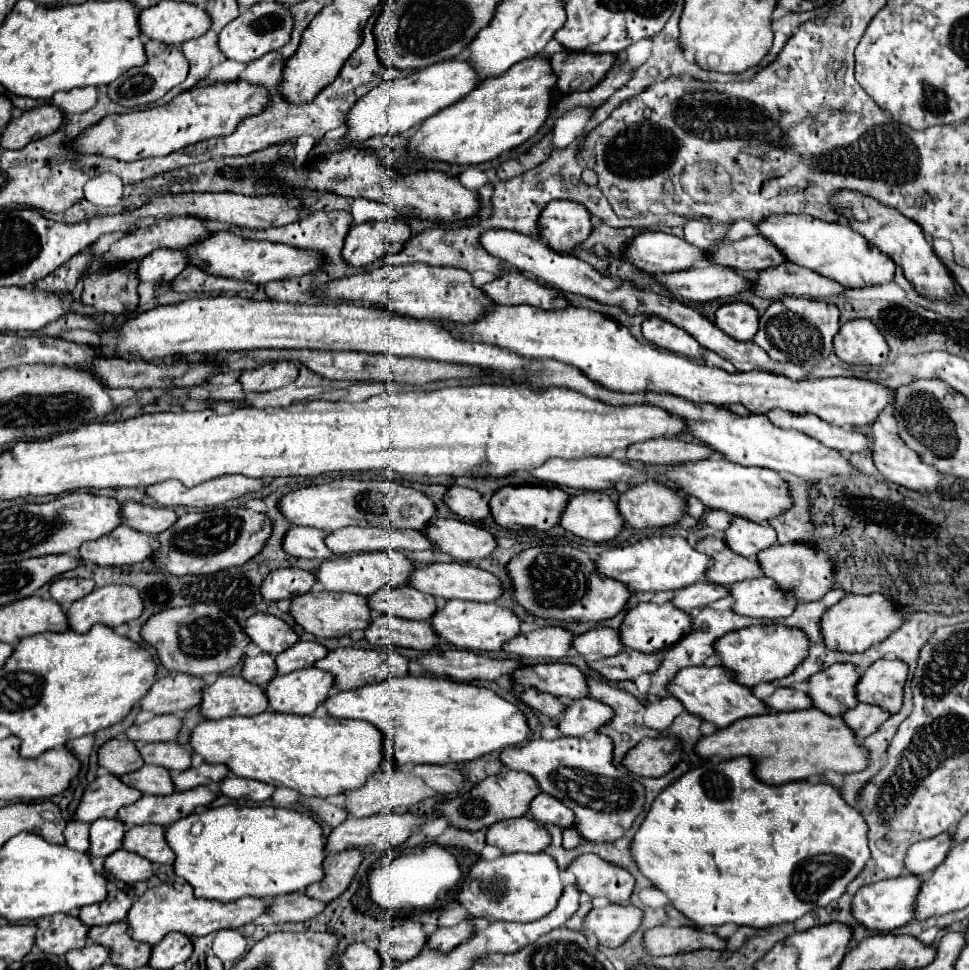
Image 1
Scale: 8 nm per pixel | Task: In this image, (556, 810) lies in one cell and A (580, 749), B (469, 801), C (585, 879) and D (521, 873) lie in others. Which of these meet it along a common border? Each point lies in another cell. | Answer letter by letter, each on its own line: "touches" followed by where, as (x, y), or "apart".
A: touches (563, 803)
B: touches (531, 802)
C: apart
D: apart

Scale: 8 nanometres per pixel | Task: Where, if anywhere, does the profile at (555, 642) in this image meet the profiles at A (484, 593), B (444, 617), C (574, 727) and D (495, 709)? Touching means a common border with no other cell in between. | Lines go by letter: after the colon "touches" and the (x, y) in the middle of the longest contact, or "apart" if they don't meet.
A: apart
B: touches (509, 640)
C: apart
D: apart

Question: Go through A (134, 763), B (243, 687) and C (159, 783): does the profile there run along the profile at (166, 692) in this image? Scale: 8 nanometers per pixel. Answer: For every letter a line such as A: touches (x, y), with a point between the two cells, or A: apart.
A: apart
B: touches (201, 695)
C: apart

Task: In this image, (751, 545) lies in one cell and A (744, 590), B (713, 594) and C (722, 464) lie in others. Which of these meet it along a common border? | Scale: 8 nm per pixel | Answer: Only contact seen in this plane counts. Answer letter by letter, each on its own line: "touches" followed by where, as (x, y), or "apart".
A: apart
B: apart
C: touches (751, 519)

